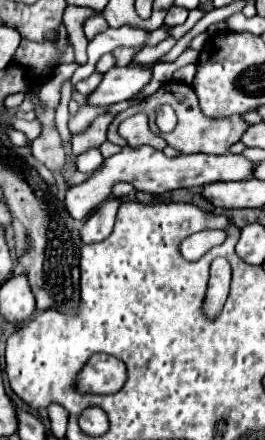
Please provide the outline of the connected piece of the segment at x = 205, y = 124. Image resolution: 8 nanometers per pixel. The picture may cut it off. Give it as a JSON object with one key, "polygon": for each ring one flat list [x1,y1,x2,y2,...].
{"polygon":[[166,81,166,83,162,83,160,91,156,91,154,95,150,95,150,99,146,99,146,101,140,103,140,105,134,105,134,107,128,109,128,111,122,111,122,113,116,117,116,121,110,125,107,140,119,146,125,146,127,142,118,134,118,125,120,125,126,117,130,117,130,115,134,115,134,113,140,113,140,111,144,111,144,113,150,115,150,119,152,119,152,131,160,135,160,129,156,127,156,109,158,109,160,105,170,105,170,107,176,111,176,115,178,115,178,125,176,125,176,129,174,129,172,133,166,133,168,145,174,147,178,153,222,155,222,153,226,153,226,151,230,149,230,145,234,145,236,141,240,141,242,133,248,129,248,123,244,123,244,121,240,119,240,115,222,117,222,119,210,119,210,117,206,117,206,115,200,111,196,93,194,93,194,89,192,89,190,85]]}

